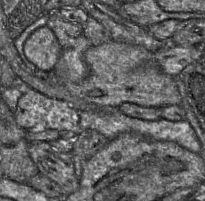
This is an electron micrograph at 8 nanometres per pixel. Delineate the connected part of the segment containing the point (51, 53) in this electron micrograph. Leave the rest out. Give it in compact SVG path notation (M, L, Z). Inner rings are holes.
M47 26L35 29L26 39L23 50L41 71L53 71L63 51L54 32Z

